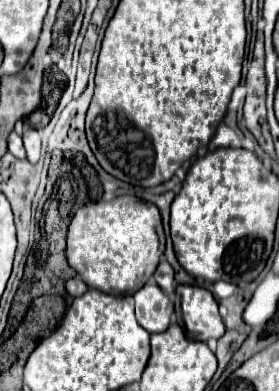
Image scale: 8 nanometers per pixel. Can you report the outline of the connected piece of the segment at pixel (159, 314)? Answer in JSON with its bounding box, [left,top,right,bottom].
[135,280,173,334]

